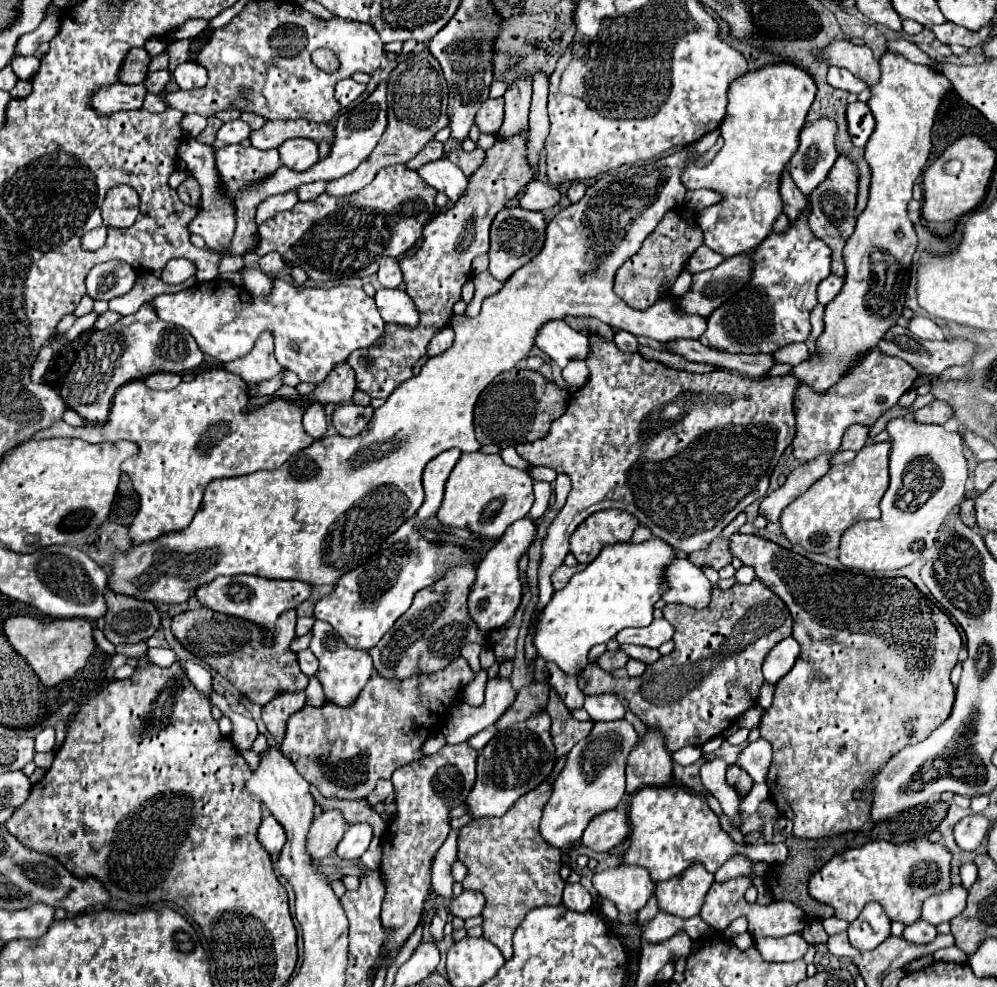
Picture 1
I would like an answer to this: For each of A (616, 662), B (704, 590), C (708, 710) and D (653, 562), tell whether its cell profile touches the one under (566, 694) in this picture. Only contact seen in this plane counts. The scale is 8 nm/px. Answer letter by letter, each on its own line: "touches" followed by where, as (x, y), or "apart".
A: apart
B: apart
C: touches (579, 687)
D: touches (561, 669)

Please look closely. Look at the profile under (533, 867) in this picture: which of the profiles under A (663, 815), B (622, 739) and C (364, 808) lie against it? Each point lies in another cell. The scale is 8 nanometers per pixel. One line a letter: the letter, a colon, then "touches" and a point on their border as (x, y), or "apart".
A: apart
B: touches (539, 824)
C: apart

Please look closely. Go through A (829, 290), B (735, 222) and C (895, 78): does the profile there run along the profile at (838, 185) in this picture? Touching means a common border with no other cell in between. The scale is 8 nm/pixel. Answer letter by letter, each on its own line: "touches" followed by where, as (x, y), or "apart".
A: touches (838, 275)
B: apart
C: touches (844, 246)

